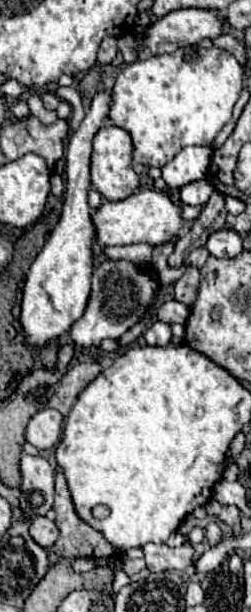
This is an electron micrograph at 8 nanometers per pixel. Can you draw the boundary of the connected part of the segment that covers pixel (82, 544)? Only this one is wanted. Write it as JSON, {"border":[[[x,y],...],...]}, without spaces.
{"border":[[[55,474],[55,524],[59,528],[59,538],[53,544],[53,552],[61,558],[109,558],[113,554],[111,544],[103,540],[103,534],[93,530],[89,524],[83,524],[79,516],[75,516],[75,508],[71,504],[69,488],[65,476]]]}

